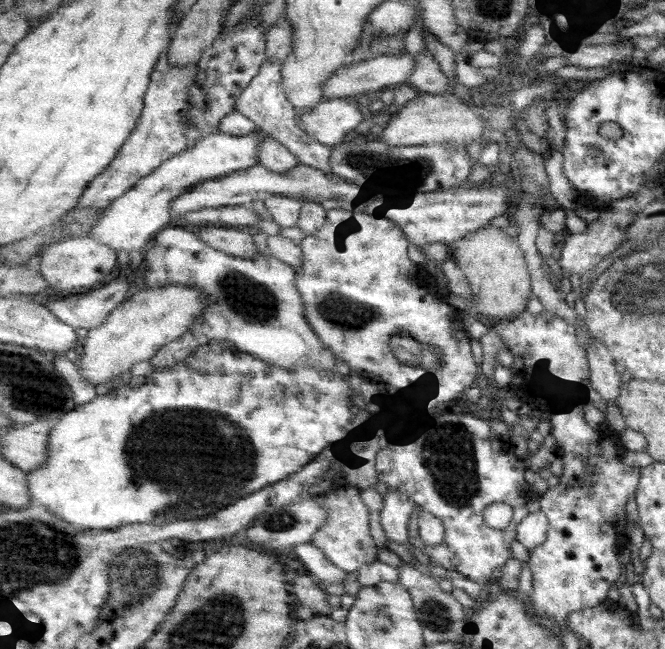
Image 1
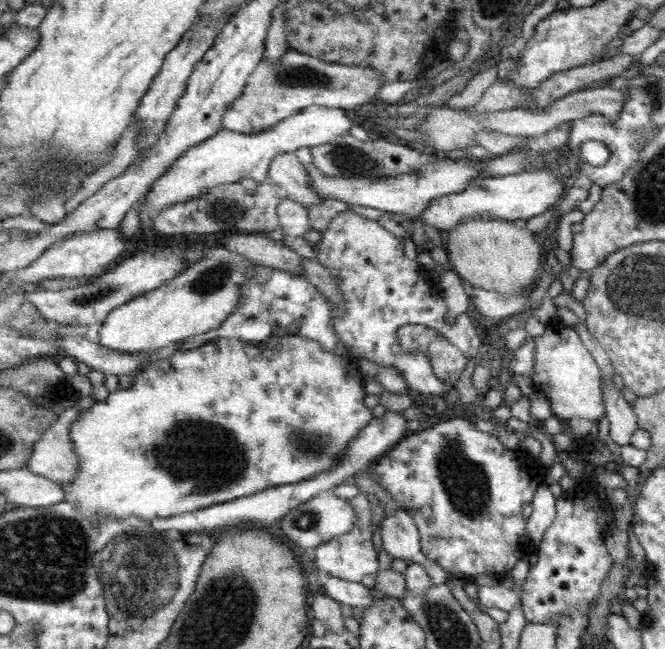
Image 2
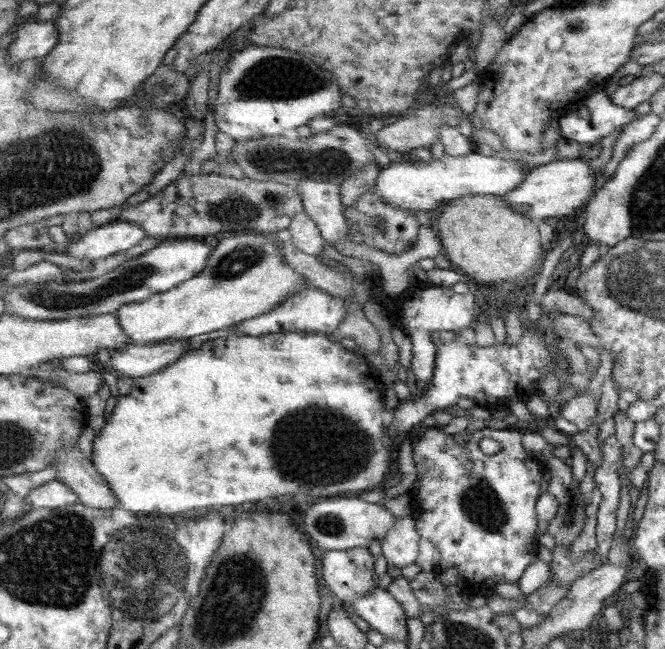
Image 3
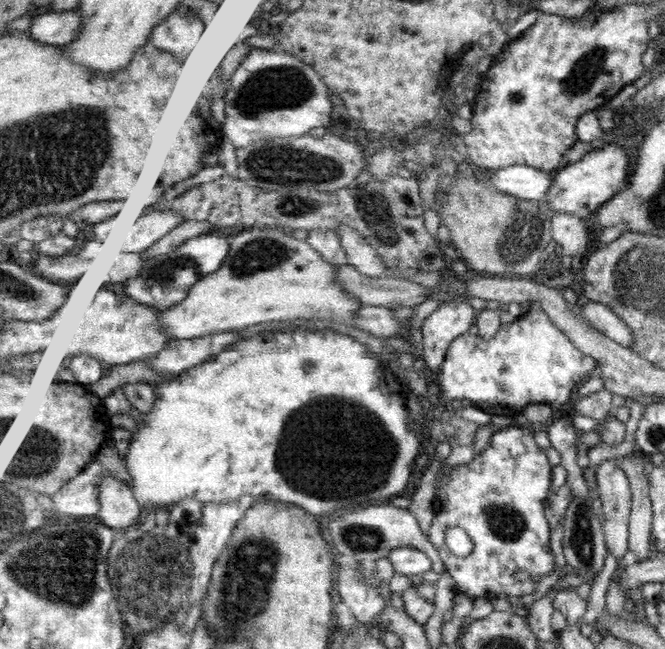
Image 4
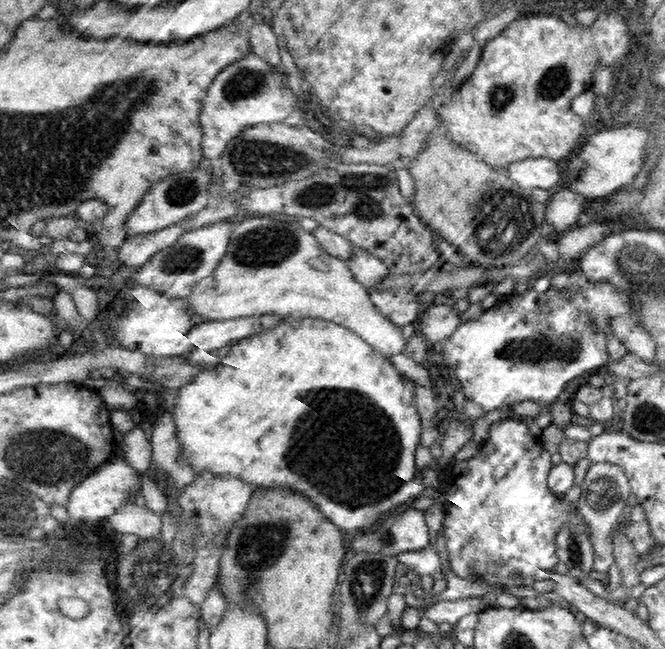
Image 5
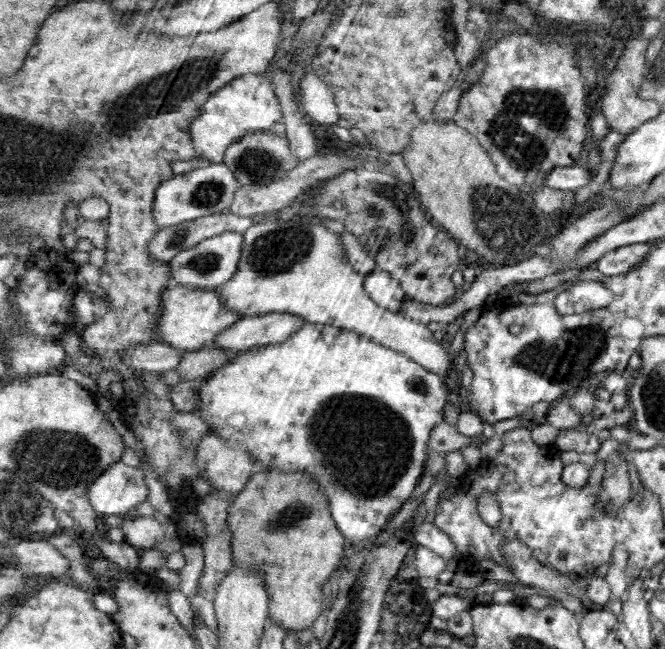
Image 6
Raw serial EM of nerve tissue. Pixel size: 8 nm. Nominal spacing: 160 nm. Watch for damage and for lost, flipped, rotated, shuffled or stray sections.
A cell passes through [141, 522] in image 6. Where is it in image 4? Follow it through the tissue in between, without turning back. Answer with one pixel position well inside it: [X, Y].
[119, 508]

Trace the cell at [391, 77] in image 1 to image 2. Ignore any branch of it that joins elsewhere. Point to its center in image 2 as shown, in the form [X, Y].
[279, 90]

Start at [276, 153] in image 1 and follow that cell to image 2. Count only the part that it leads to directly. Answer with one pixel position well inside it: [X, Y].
[287, 172]

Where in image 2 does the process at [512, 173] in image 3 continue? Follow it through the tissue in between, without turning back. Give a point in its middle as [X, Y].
[412, 195]

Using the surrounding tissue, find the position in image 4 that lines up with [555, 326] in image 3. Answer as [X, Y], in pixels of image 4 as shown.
[558, 328]

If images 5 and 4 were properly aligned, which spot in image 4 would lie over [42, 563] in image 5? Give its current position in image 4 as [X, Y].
[42, 562]

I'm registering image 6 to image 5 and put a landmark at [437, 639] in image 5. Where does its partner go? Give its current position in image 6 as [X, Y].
[430, 634]

